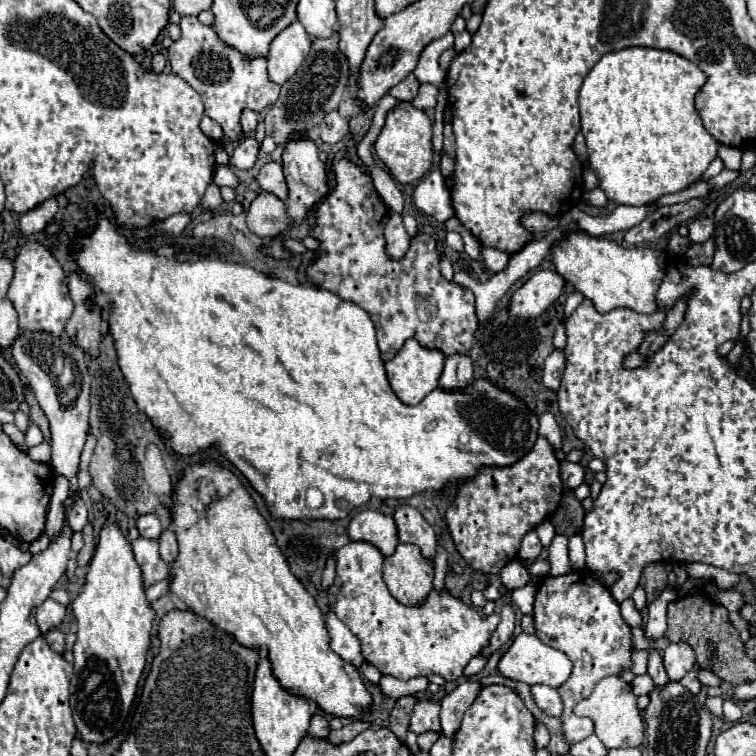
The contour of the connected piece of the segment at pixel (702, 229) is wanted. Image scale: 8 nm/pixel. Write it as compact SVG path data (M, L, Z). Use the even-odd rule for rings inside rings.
M700 218L700 220L694 220L690 226L690 240L692 242L706 242L708 238L712 238L714 234L714 222L710 218Z

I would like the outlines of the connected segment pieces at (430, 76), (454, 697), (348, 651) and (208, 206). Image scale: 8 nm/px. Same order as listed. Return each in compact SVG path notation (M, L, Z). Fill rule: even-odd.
M448 32L446 36L430 42L422 54L420 54L420 60L418 60L418 66L414 70L414 76L420 84L424 82L430 82L434 86L440 88L440 94L444 96L444 106L446 106L446 86L444 86L444 78L446 78L446 72L442 72L442 68L438 66L438 58L444 50L452 48L454 46L454 34Z
M464 680L460 682L450 694L446 694L442 698L442 710L440 710L440 724L442 724L442 734L448 738L454 738L460 720L464 716L464 712L472 706L472 702L476 700L478 692L480 692L482 684L480 680Z
M334 612L326 614L326 624L328 624L328 632L330 632L330 644L332 644L332 650L348 660L350 664L354 664L356 668L362 666L364 662L364 656L362 656L362 646L360 646L360 640L352 634L352 630L336 618Z
M210 184L204 198L202 198L202 208L204 210L212 210L212 208L218 208L222 204L222 196L220 196L220 186L216 184Z

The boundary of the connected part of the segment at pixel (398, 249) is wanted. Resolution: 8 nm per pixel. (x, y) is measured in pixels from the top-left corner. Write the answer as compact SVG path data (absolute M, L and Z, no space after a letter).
M392 214L388 224L386 224L386 230L384 230L384 238L386 238L386 250L392 258L400 258L404 256L404 252L408 250L408 244L410 244L410 236L404 228L404 222L402 222L402 216L400 214Z

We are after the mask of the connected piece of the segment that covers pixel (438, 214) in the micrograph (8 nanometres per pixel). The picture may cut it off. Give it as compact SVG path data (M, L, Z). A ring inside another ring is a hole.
M440 170L430 172L414 190L414 204L424 214L434 216L438 222L446 222L454 216L450 192L444 188L444 178Z

